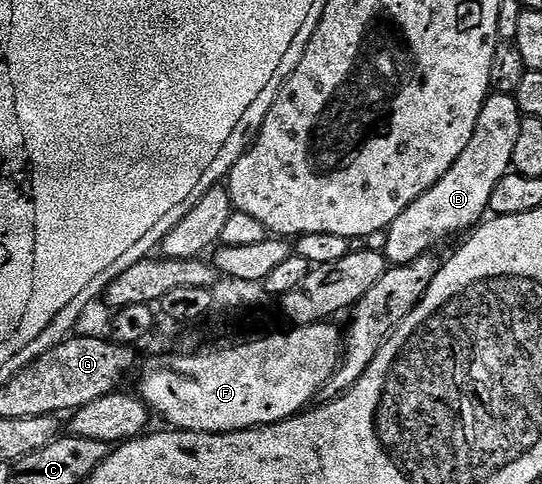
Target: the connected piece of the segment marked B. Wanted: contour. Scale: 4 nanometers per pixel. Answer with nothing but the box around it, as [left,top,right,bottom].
[383,92,522,266]

